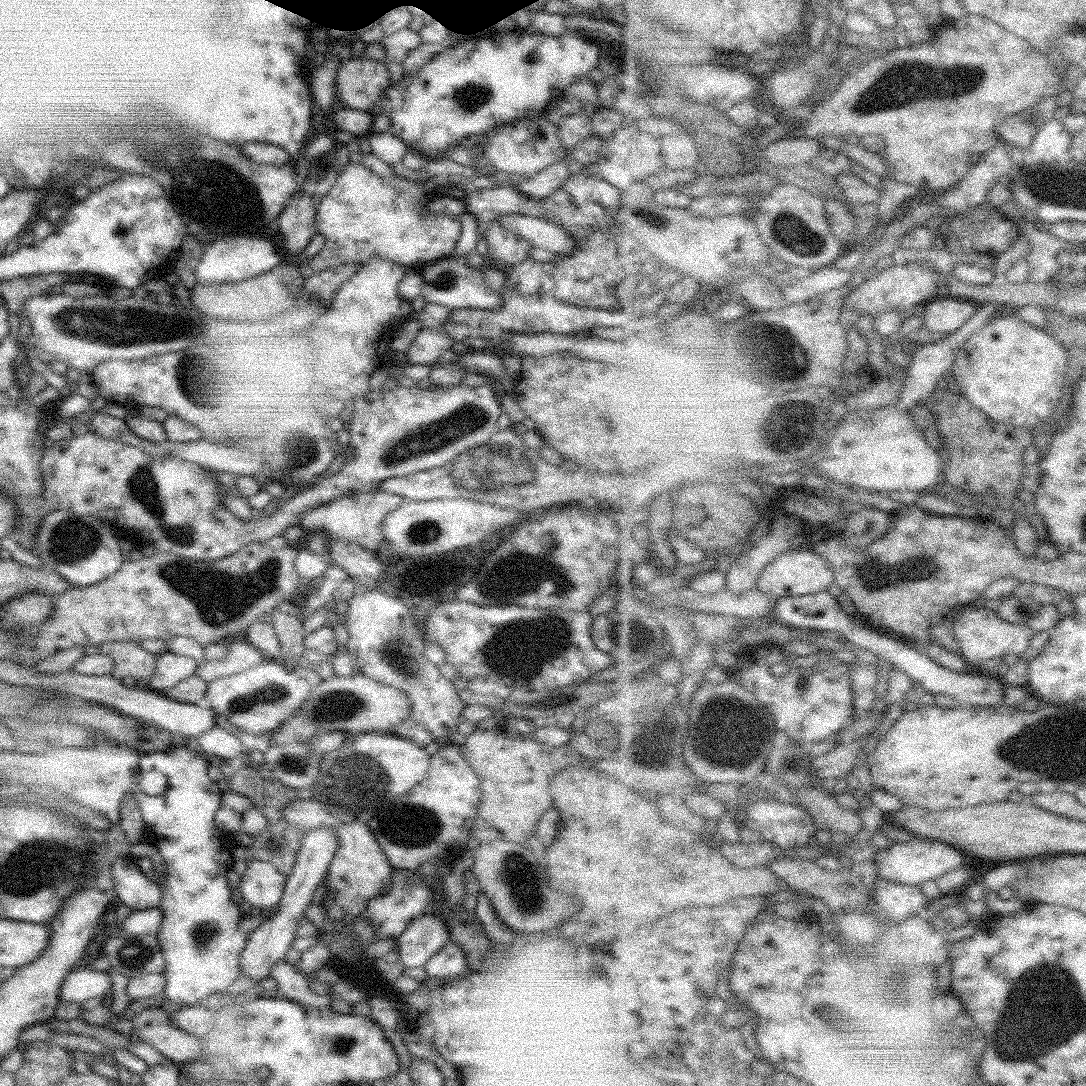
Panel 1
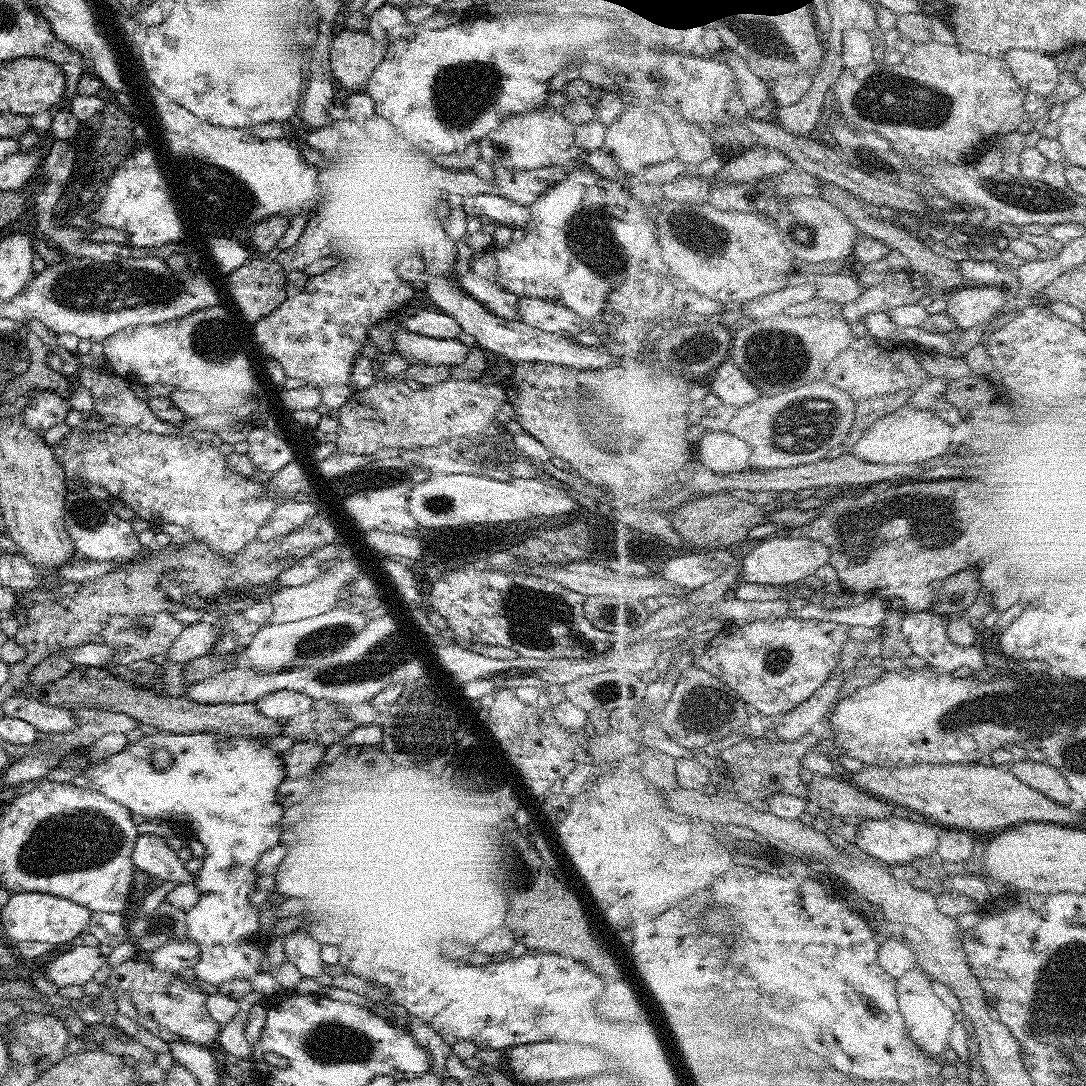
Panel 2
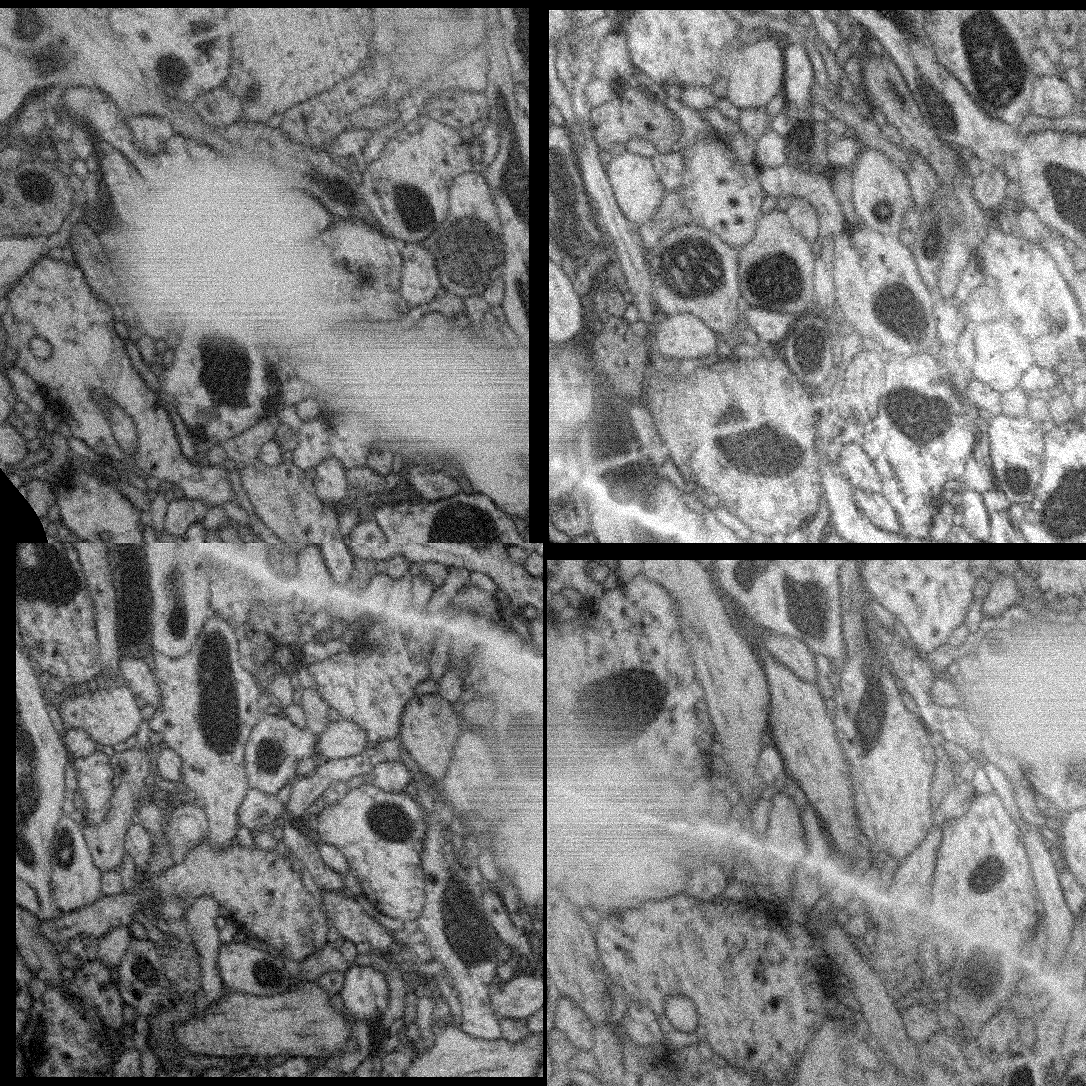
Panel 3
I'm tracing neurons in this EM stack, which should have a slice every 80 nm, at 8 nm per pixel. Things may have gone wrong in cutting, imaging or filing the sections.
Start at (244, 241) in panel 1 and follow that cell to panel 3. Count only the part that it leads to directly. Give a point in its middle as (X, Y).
(472, 771)

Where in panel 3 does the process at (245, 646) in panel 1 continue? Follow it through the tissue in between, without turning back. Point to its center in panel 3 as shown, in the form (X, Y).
(105, 843)

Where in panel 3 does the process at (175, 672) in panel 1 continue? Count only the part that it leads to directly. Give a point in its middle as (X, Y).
(111, 951)

